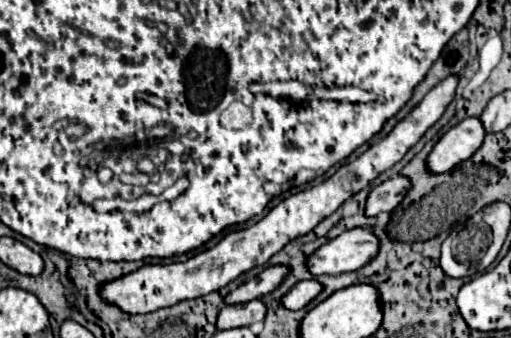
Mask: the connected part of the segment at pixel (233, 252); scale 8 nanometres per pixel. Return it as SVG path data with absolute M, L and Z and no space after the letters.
M450 74L440 84L436 84L424 100L402 120L396 124L396 128L378 144L370 146L360 158L354 162L344 164L338 168L334 176L324 180L322 184L316 184L312 188L306 188L286 200L282 200L276 208L272 208L260 222L256 222L252 228L232 232L224 236L214 248L204 250L190 258L188 262L172 262L172 264L156 264L156 266L144 266L128 276L122 276L114 282L108 282L102 286L102 296L106 302L112 302L120 306L128 314L146 314L154 312L158 308L174 306L182 300L200 298L210 292L216 292L236 280L240 274L252 270L254 266L266 264L276 252L280 252L290 240L304 236L312 232L318 222L322 222L326 216L334 214L340 204L344 204L350 196L366 188L374 178L378 178L382 172L390 170L396 162L404 158L404 154L424 136L424 132L440 120L446 106L454 100L456 86L458 86L458 74Z

